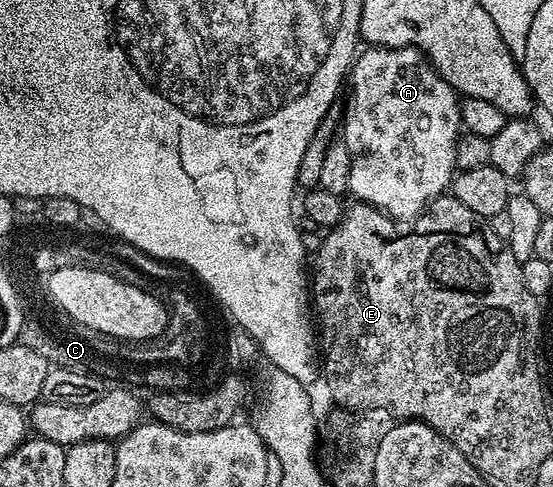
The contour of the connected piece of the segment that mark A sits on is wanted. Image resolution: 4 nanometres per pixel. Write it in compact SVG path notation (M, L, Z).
M372 47L360 50L355 56L351 70L345 79L345 99L347 104L343 107L343 119L341 115L341 141L349 149L351 154L351 168L349 169L348 192L360 203L367 203L375 207L385 215L390 215L396 221L408 219L414 221L427 210L428 203L444 194L450 188L451 180L456 174L455 144L459 141L461 124L459 122L460 96L449 84L436 73L434 67L428 63L426 57L415 47Z

